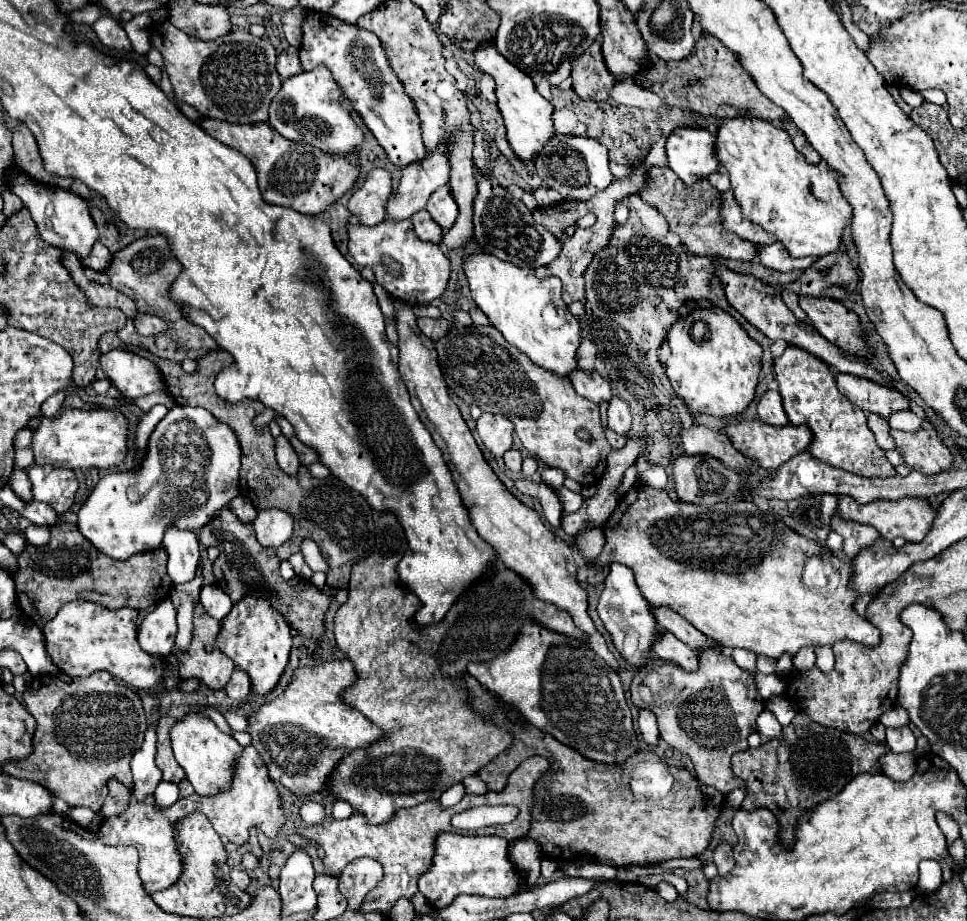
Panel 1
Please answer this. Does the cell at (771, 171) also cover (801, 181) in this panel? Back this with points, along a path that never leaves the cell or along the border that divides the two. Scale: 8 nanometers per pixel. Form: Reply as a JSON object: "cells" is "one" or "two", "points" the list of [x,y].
{"cells":"one","points":[[786,180]]}

